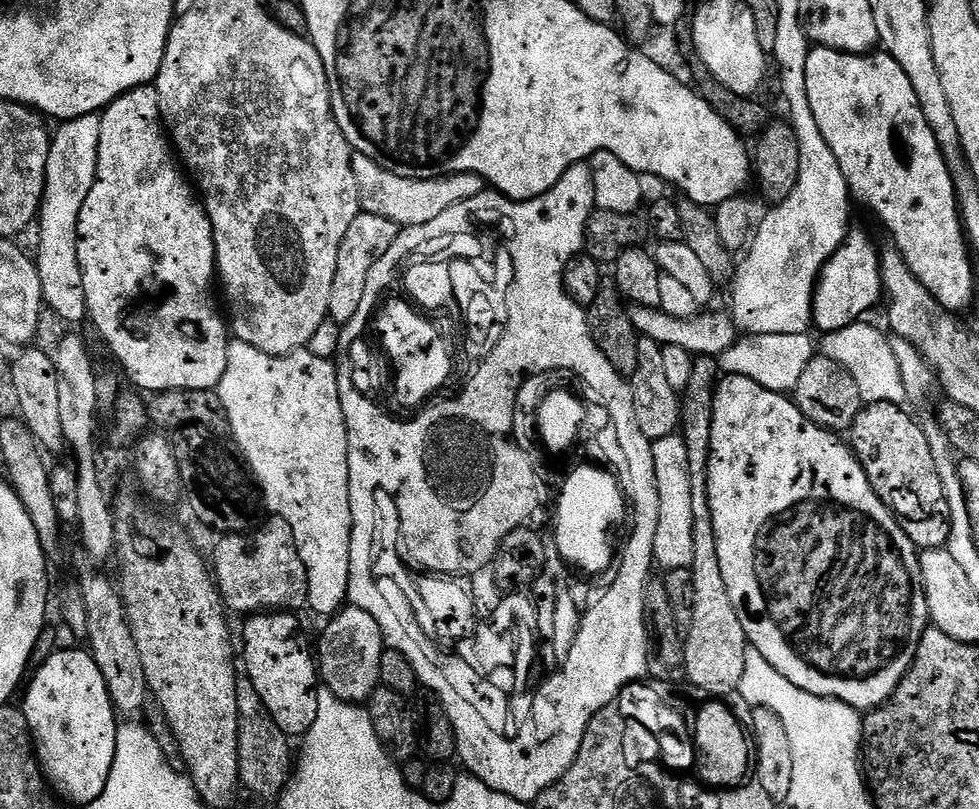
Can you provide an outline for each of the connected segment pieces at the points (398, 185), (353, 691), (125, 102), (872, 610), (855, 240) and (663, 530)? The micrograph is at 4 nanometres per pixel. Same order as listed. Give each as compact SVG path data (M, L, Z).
M359 154L353 155L352 169L354 178L358 178L361 209L382 218L390 218L390 222L408 230L423 224L435 225L435 220L439 216L447 217L452 208L458 206L458 202L466 202L486 191L485 180L473 172L455 172L453 176L439 176L429 180L402 178L398 174L390 174L390 170L378 166L378 162Z
M345 606L327 621L318 644L318 676L323 687L351 704L371 700L380 684L380 667L385 650L380 624L366 610Z
M155 87L131 88L129 92L119 96L113 104L103 109L100 116L96 181L90 194L86 194L86 202L82 202L82 214L78 214L76 239L78 240L78 266L82 270L82 286L86 290L88 303L88 320L100 331L100 336L108 343L113 358L124 367L125 374L137 384L135 387L144 394L170 390L215 389L220 383L222 374L226 374L230 328L225 317L224 320L220 317L220 312L216 309L216 300L212 297L212 283L215 285L218 280L214 236L208 211L205 210L201 197L194 191L189 177L182 171L174 155L173 145L166 135L160 115L160 96Z
M725 375L716 385L716 397L714 398L714 426L712 427L710 458L708 459L708 501L710 502L712 521L714 522L714 538L718 542L718 566L722 566L722 582L726 582L726 594L730 594L730 602L734 602L734 614L738 614L738 622L742 622L742 630L746 630L749 645L756 648L758 654L762 654L762 658L766 658L766 662L770 662L770 666L774 666L774 670L778 670L778 674L782 674L782 678L794 682L794 686L798 686L815 696L849 704L851 708L857 710L871 710L878 707L879 704L885 704L902 682L902 678L908 672L912 660L916 657L918 642L922 638L924 631L930 626L930 617L926 594L924 593L924 583L922 582L920 552L916 544L908 537L906 530L902 530L902 526L896 521L892 511L884 505L882 498L878 498L878 494L874 494L874 486L870 486L870 478L866 478L866 470L862 470L862 466L858 462L856 455L852 453L851 447L845 441L843 444L840 440L843 439L837 433L830 432L828 429L810 422L810 418L806 418L806 414L802 414L802 410L798 410L795 399L789 398L785 393L766 390L762 386L758 386L758 382L754 382L750 378Z
M852 232L840 244L836 253L823 261L816 293L810 296L810 320L821 328L821 333L840 331L857 323L879 300L882 300L880 282L880 252L868 241L864 232Z
M680 435L667 436L651 441L651 448L654 450L654 478L658 478L658 530L654 534L654 560L661 569L669 568L691 568L694 558L694 505L690 502L690 458L686 458L686 442Z

